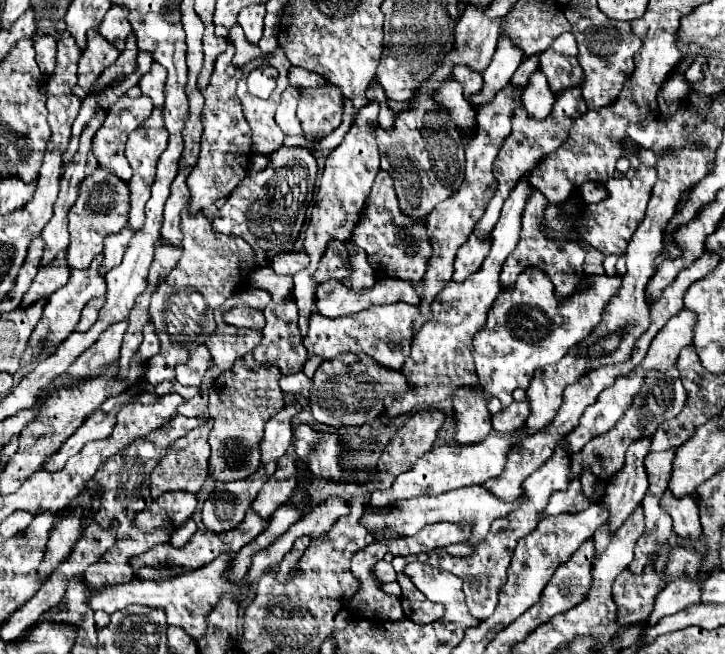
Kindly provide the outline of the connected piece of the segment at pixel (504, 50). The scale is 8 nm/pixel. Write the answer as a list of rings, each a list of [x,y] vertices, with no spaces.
[[[507,33],[501,35],[499,43],[497,43],[497,51],[495,51],[489,67],[483,71],[483,79],[485,79],[483,89],[475,97],[471,97],[471,103],[477,107],[481,103],[491,101],[491,97],[495,97],[495,93],[511,81],[511,77],[521,61],[523,61],[521,49],[513,45],[513,41],[511,41],[511,37],[507,37]]]

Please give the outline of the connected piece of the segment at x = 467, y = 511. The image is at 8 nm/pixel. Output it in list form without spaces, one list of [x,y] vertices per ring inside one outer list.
[[[473,485],[467,489],[455,489],[451,493],[443,493],[437,497],[413,497],[413,499],[401,499],[395,503],[389,503],[391,511],[387,515],[377,515],[377,513],[363,513],[361,523],[367,527],[369,535],[377,535],[381,533],[385,527],[389,527],[389,533],[395,537],[407,537],[407,535],[415,535],[419,529],[423,529],[429,523],[439,523],[439,521],[447,521],[447,523],[457,523],[457,525],[469,525],[471,529],[471,537],[467,539],[469,545],[477,545],[479,541],[483,541],[483,537],[487,537],[489,527],[495,519],[499,517],[507,517],[507,513],[519,509],[519,505],[523,505],[523,501],[527,501],[525,495],[521,495],[515,501],[503,501],[501,497],[495,497],[491,491],[487,491],[483,485]]]

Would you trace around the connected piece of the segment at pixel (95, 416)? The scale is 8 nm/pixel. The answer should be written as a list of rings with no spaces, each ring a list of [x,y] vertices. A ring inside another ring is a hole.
[[[97,409],[97,411],[91,413],[91,417],[87,417],[87,421],[83,421],[83,425],[63,443],[63,447],[51,457],[51,461],[45,463],[45,469],[47,469],[47,471],[59,471],[59,469],[63,469],[65,463],[67,463],[67,459],[73,457],[75,453],[79,453],[85,443],[95,441],[95,439],[105,439],[105,437],[109,437],[113,427],[115,427],[113,415],[105,415],[101,409]]]

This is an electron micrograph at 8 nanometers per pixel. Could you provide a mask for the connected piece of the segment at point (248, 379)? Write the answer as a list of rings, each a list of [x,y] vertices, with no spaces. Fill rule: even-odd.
[[[243,355],[235,361],[233,369],[221,373],[209,389],[209,415],[215,425],[209,433],[211,457],[209,457],[209,477],[219,481],[239,481],[249,477],[261,465],[259,443],[263,439],[265,423],[285,407],[283,391],[279,387],[281,373],[277,365],[263,365],[255,357]]]

